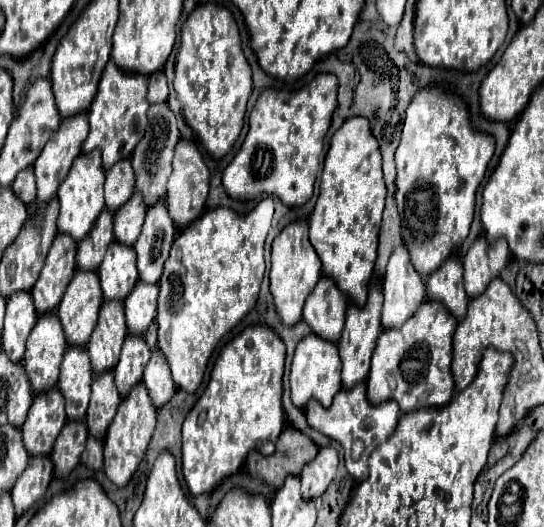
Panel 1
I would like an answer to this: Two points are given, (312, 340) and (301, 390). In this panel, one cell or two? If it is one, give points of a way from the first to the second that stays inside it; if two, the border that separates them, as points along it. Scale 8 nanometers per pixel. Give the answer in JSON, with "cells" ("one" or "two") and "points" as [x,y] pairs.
{"cells":"one","points":[[312,360]]}

